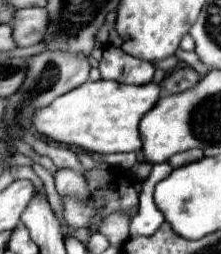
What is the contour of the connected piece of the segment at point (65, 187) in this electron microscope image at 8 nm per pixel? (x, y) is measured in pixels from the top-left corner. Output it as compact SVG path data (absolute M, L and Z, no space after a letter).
M59 169L55 175L55 187L61 197L77 197L79 201L89 201L89 185L79 173Z

